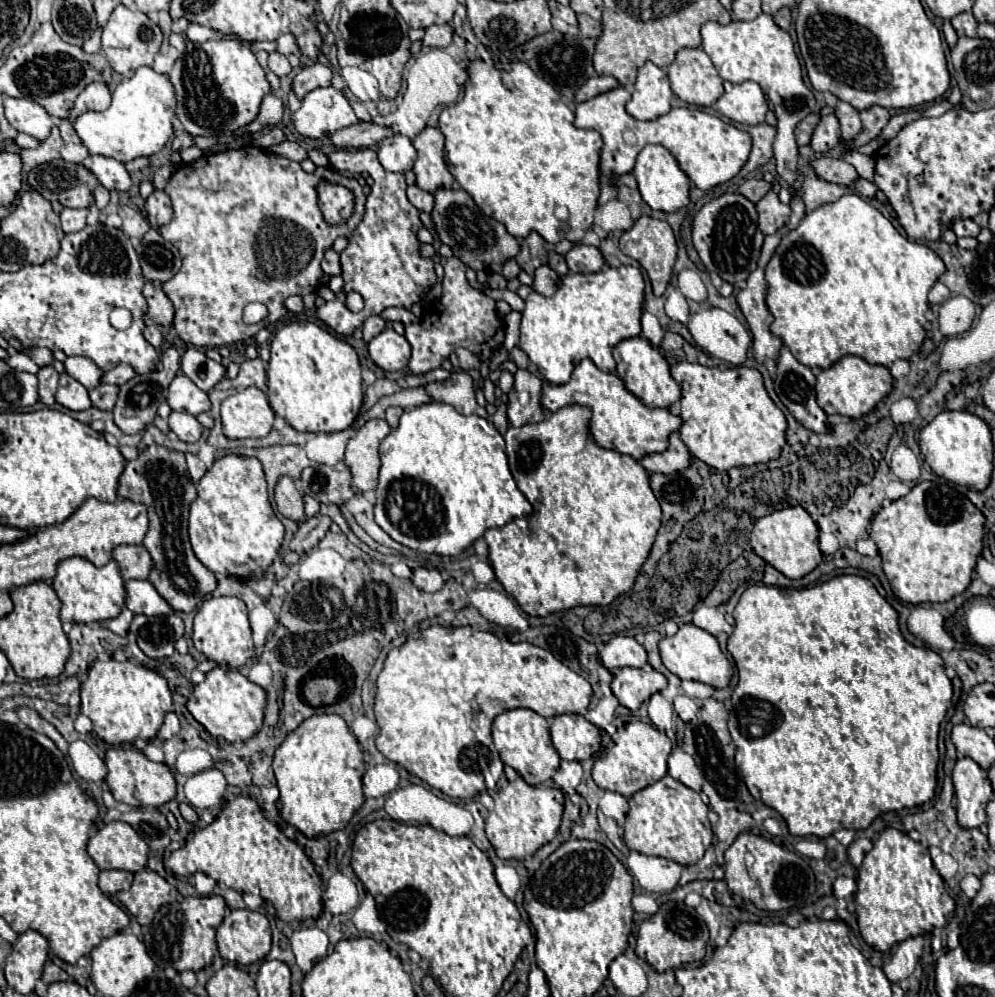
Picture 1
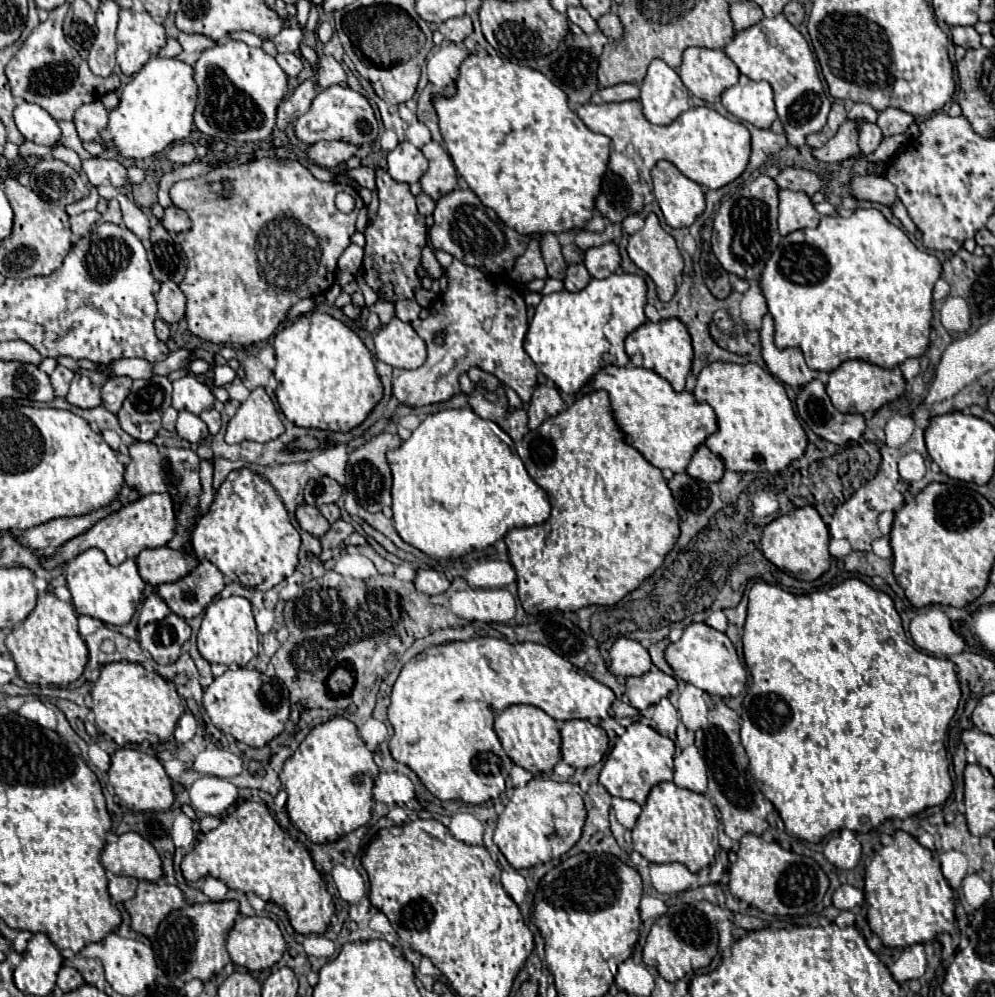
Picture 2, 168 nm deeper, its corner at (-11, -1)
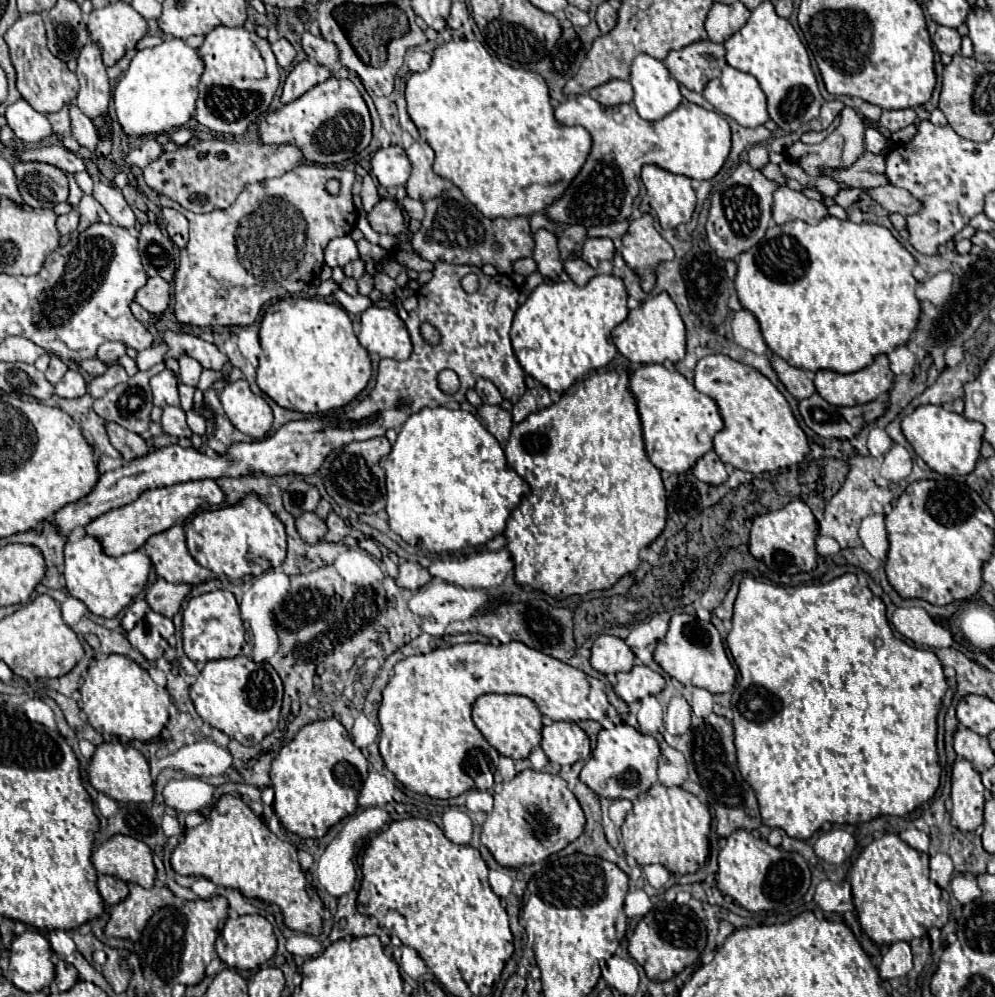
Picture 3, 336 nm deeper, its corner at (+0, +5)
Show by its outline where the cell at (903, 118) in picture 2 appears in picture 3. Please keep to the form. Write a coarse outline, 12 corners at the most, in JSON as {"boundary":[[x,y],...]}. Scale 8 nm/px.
{"boundary":[[913,109],[883,111],[879,123],[899,131],[915,123]]}

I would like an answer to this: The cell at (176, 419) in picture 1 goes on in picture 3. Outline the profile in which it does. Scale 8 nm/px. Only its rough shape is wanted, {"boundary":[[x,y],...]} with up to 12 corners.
{"boundary":[[165,407],[161,425],[167,435],[191,437],[181,407]]}

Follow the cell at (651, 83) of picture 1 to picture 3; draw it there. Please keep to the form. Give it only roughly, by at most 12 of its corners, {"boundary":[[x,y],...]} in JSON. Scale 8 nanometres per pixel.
{"boundary":[[651,55],[631,65],[633,105],[659,121],[679,103],[679,83]]}

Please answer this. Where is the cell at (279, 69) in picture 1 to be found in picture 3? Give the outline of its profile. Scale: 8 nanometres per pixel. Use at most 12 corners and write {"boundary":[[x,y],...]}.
{"boundary":[[287,39],[271,45],[279,67],[289,67],[295,49]]}

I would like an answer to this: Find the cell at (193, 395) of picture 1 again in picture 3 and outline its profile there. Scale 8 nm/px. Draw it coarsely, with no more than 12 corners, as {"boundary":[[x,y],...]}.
{"boundary":[[165,369],[151,379],[155,405],[179,405],[179,377]]}

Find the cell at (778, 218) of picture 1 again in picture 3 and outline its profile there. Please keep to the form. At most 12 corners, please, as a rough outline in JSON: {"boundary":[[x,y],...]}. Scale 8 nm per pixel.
{"boundary":[[779,187],[773,193],[777,225],[801,219],[817,223],[827,215],[821,201]]}

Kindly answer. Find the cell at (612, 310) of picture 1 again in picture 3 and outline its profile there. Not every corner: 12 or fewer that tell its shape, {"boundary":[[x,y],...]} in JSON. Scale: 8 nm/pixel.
{"boundary":[[615,275],[541,283],[511,343],[533,379],[565,393],[617,353],[627,317]]}

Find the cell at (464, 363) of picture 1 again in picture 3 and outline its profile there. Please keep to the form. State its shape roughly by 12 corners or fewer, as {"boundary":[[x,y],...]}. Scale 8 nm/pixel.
{"boundary":[[479,379],[475,391],[485,403],[499,405],[501,393],[489,379]]}

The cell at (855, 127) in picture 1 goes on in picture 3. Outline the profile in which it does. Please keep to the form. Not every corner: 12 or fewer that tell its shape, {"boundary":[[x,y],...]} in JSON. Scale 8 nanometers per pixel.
{"boundary":[[865,129],[865,149],[881,153],[887,139],[877,129]]}

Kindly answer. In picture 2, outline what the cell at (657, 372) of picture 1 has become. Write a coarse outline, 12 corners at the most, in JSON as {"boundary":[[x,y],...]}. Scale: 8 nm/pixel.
{"boundary":[[678,317],[646,321],[626,337],[634,365],[682,391],[692,341]]}

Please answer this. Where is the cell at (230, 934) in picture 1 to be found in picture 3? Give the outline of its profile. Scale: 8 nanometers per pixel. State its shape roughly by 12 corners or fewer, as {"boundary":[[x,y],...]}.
{"boundary":[[261,915],[227,919],[215,949],[235,969],[255,969],[277,951]]}

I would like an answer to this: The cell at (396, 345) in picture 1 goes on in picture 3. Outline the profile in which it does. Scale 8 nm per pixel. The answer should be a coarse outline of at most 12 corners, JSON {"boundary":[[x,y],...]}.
{"boundary":[[395,309],[363,311],[359,343],[395,361],[411,355]]}

